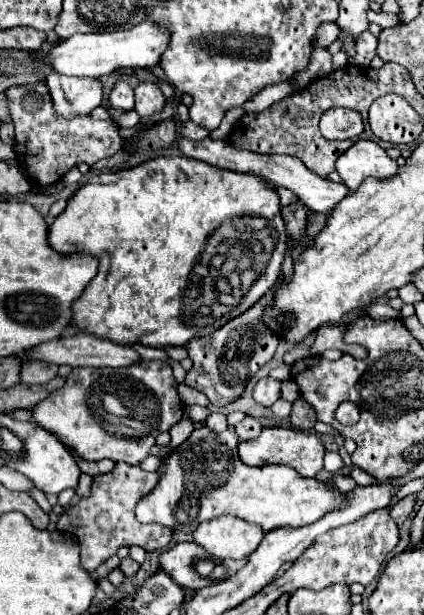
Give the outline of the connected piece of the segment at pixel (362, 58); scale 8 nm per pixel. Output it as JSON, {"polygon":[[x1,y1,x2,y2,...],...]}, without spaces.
{"polygon":[[362,32,358,36,358,54,354,58,356,66,368,66,370,60,376,56,376,46,378,46,378,38,372,32]]}

